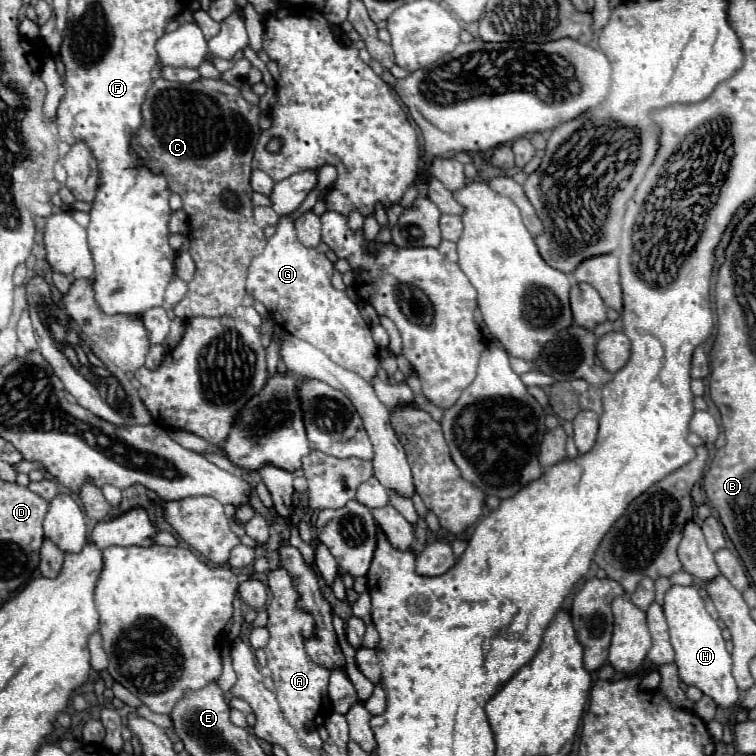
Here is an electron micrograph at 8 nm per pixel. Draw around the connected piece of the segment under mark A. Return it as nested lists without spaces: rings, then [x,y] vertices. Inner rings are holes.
[[[276,568],[268,572],[268,588],[270,588],[270,604],[268,604],[268,630],[270,630],[270,642],[263,648],[265,652],[265,662],[261,663],[256,658],[258,670],[267,662],[268,668],[272,670],[272,680],[276,686],[276,698],[280,704],[280,710],[286,718],[286,722],[296,730],[314,730],[320,728],[326,718],[332,714],[332,704],[328,698],[328,678],[330,670],[324,666],[314,664],[306,650],[304,650],[304,640],[312,638],[314,634],[314,620],[308,612],[300,610],[296,606],[298,592],[292,586],[292,578],[284,568]]]

